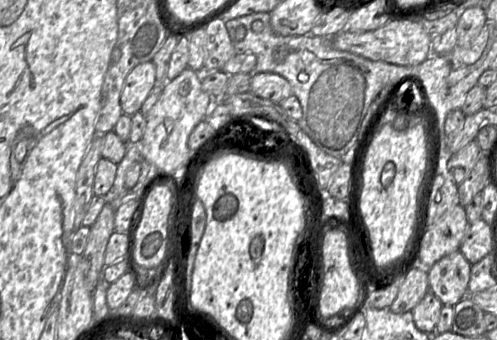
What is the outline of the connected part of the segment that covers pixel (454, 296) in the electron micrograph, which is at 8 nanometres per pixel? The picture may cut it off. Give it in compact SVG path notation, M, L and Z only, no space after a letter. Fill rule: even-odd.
M460 251L443 257L431 268L425 268L428 273L429 290L443 305L454 306L468 295L471 267Z

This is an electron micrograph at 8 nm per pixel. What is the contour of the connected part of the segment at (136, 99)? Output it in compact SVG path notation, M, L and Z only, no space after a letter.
M152 61L136 65L127 75L120 104L124 114L134 115L156 85L156 68Z

